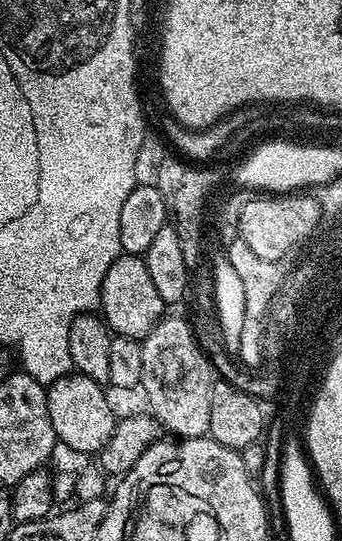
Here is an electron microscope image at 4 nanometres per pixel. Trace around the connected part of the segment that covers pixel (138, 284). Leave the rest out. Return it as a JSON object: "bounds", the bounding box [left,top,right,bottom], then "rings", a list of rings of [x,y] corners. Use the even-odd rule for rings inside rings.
{"bounds":[100,253,168,341],"rings":[[[123,253],[118,256],[116,261],[112,261],[112,269],[108,269],[108,273],[104,273],[100,315],[115,336],[142,341],[153,327],[164,318],[164,312],[167,307],[168,305],[160,297],[158,290],[156,290],[156,284],[152,282],[152,276],[148,273],[148,265],[145,258]]]}

